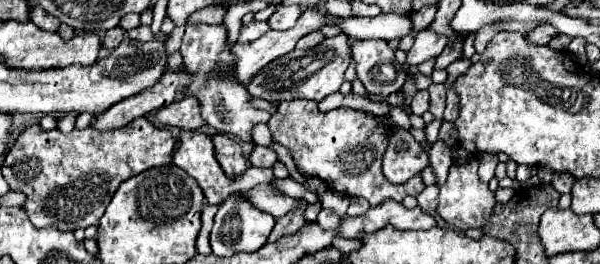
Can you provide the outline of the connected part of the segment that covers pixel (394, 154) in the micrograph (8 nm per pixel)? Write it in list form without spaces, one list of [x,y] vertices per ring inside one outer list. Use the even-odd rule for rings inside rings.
[[[393,124],[389,128],[387,142],[389,144],[383,154],[383,174],[391,184],[403,184],[429,166],[427,154],[405,128]]]

